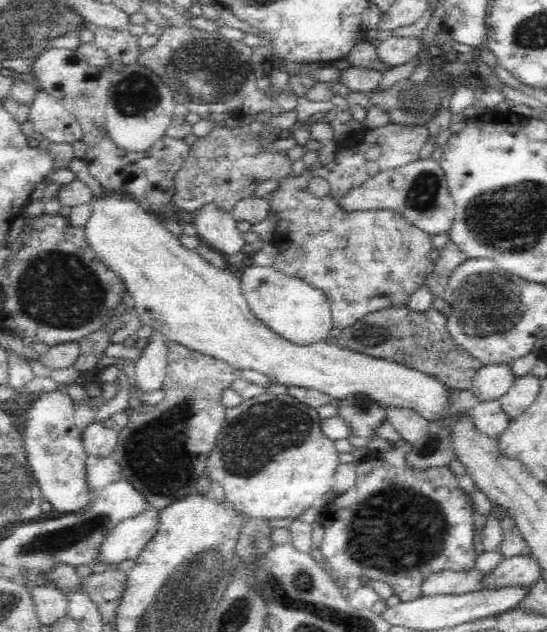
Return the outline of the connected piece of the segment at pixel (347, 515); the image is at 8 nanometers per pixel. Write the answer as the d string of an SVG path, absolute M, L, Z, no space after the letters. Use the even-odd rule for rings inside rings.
M397 441L392 444L390 449L381 452L370 452L368 459L357 464L356 481L352 487L348 488L343 494L336 496L334 505L328 507L328 519L321 523L324 525L324 537L322 545L319 547L324 560L332 567L333 581L336 586L342 586L349 577L359 577L365 575L366 579L381 579L382 583L390 585L390 591L394 595L398 595L398 599L404 602L418 599L423 595L422 585L431 576L442 572L467 572L475 567L477 560L476 550L474 546L474 519L472 518L472 510L467 494L458 485L456 474L450 469L449 465L435 467L431 471L423 470L420 467L414 467L407 462L412 444L405 441Z

